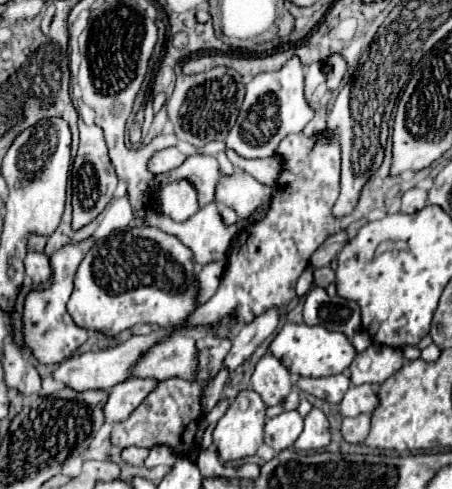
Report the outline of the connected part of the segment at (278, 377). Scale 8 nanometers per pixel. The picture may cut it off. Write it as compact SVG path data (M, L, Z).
M265 354L255 366L251 386L267 406L277 406L287 398L293 382L289 378L289 370L273 354Z

